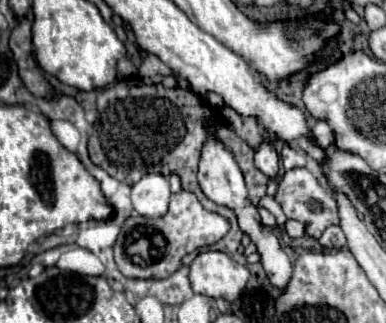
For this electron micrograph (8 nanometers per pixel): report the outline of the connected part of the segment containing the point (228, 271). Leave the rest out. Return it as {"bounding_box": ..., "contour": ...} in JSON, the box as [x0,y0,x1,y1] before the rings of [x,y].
{"bounding_box":[190,251,250,301],"contour":[[[222,251],[200,253],[190,263],[192,291],[212,299],[222,297],[234,301],[242,293],[248,277],[250,271]]]}

